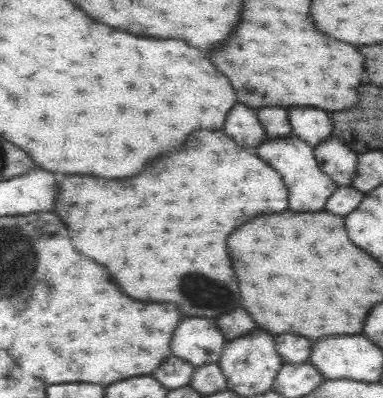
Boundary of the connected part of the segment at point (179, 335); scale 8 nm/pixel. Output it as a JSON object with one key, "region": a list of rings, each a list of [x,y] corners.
{"region":[[[185,319],[173,331],[171,353],[194,367],[217,364],[226,343],[213,319]]]}

